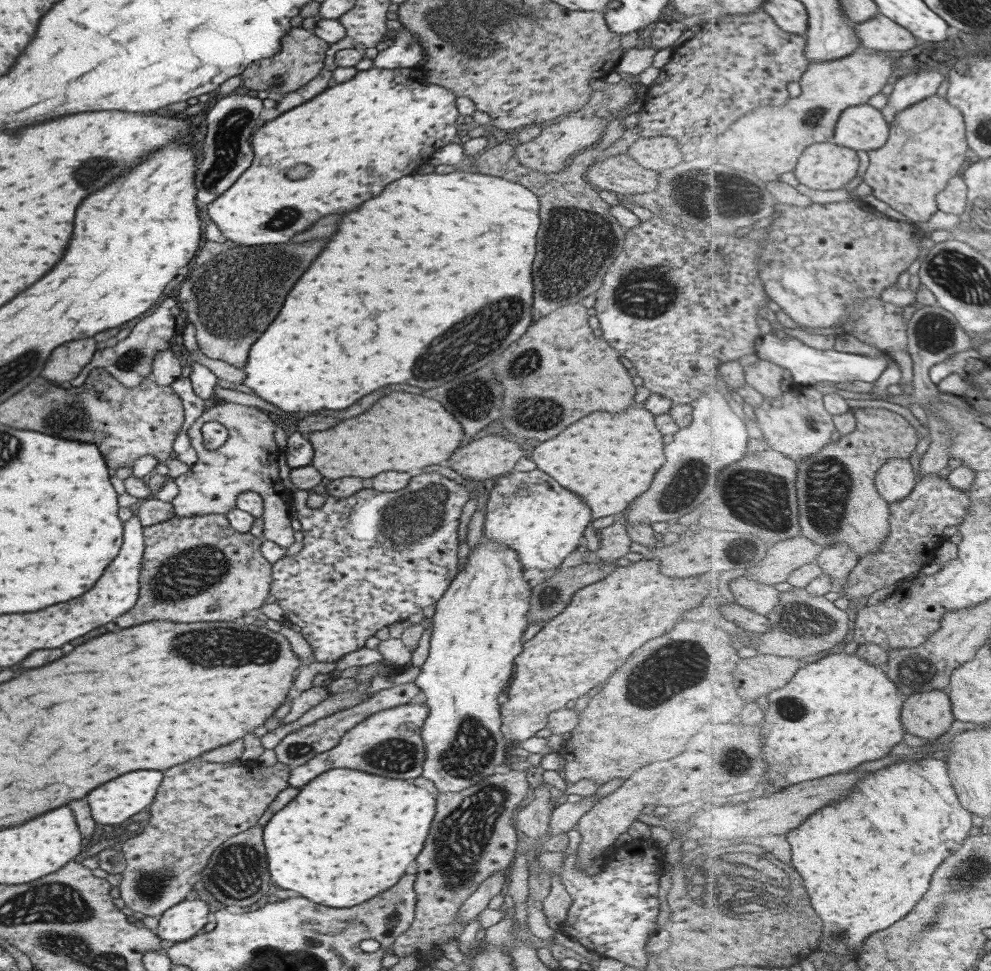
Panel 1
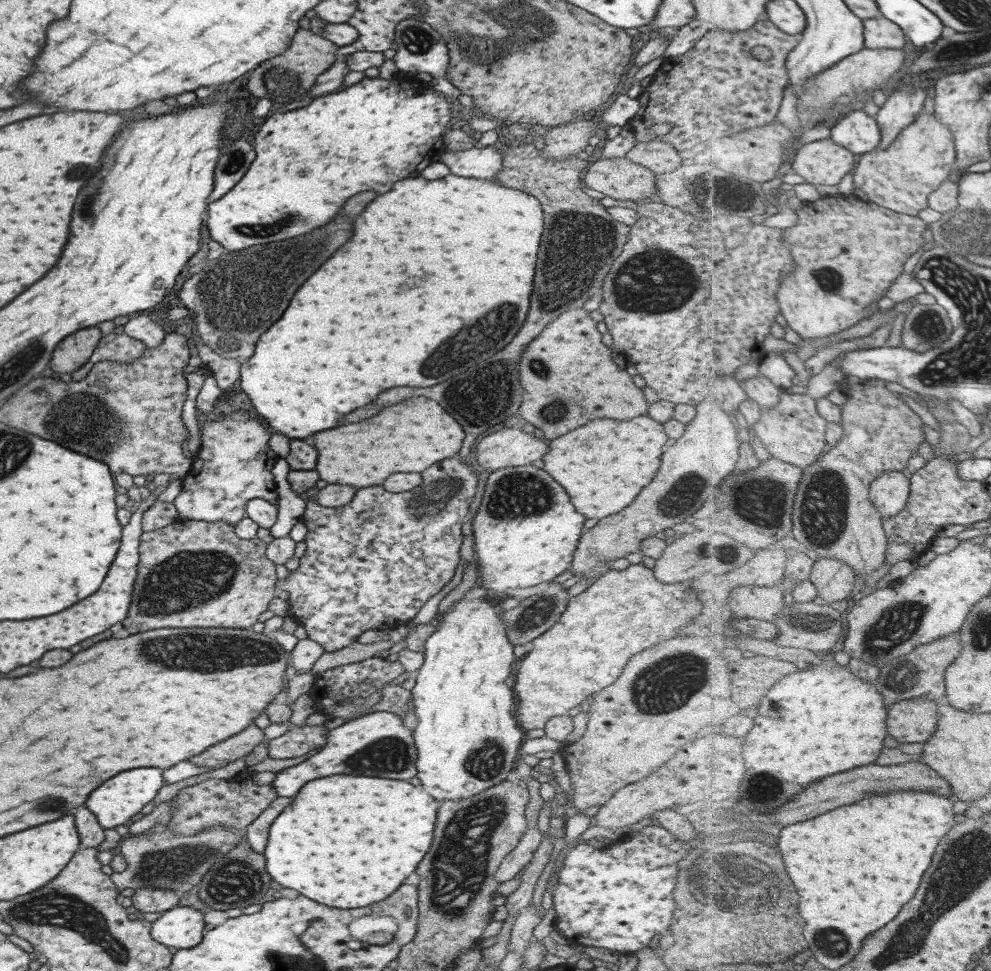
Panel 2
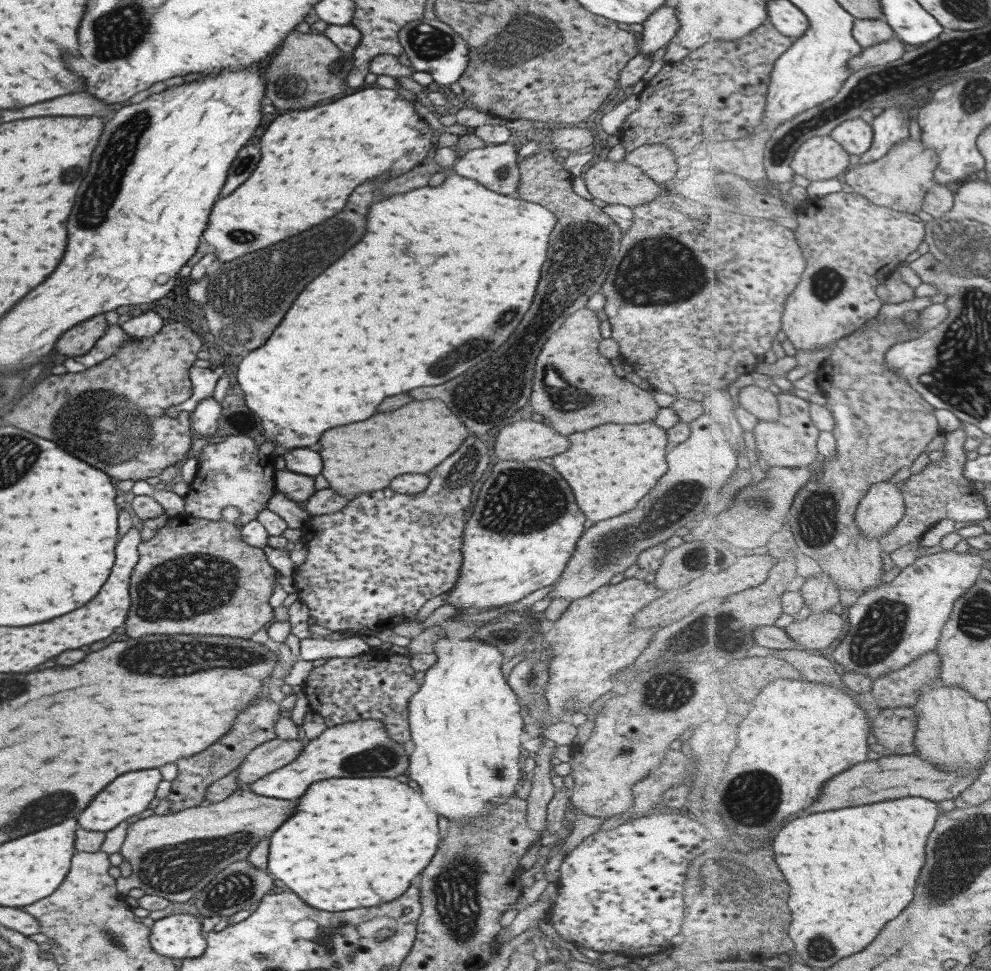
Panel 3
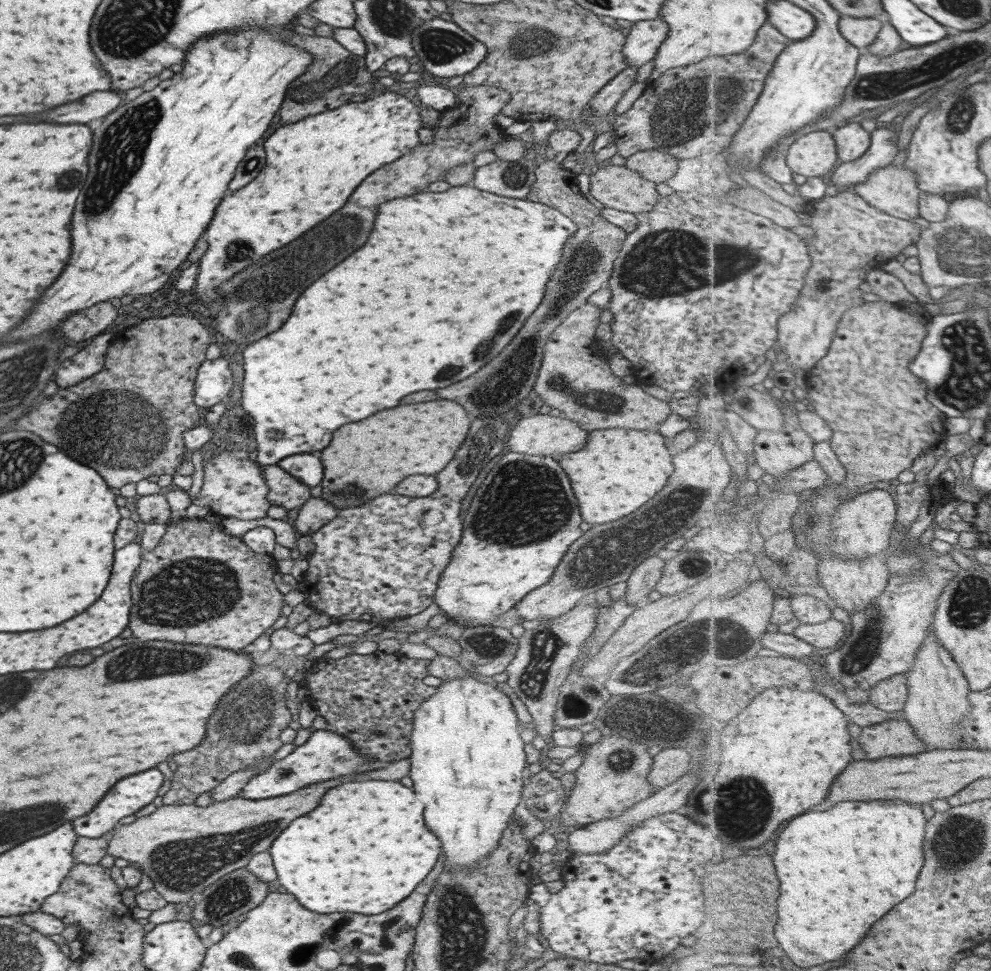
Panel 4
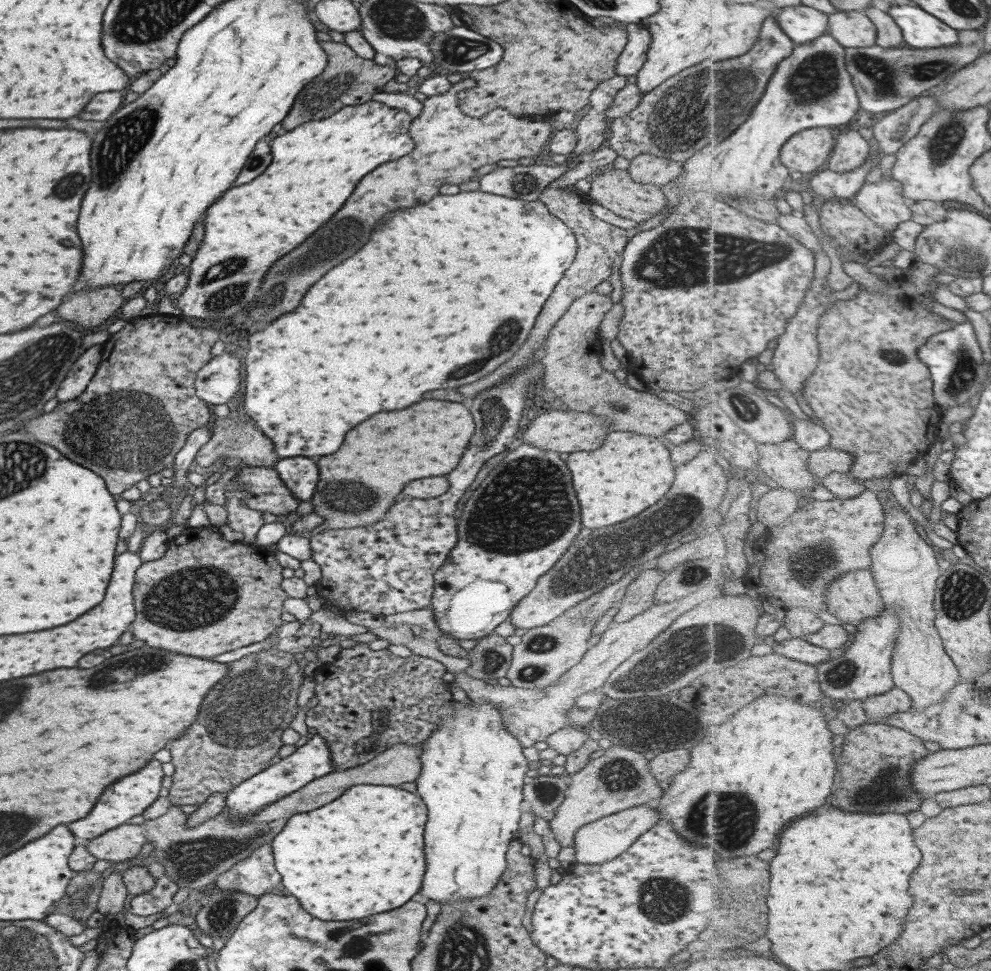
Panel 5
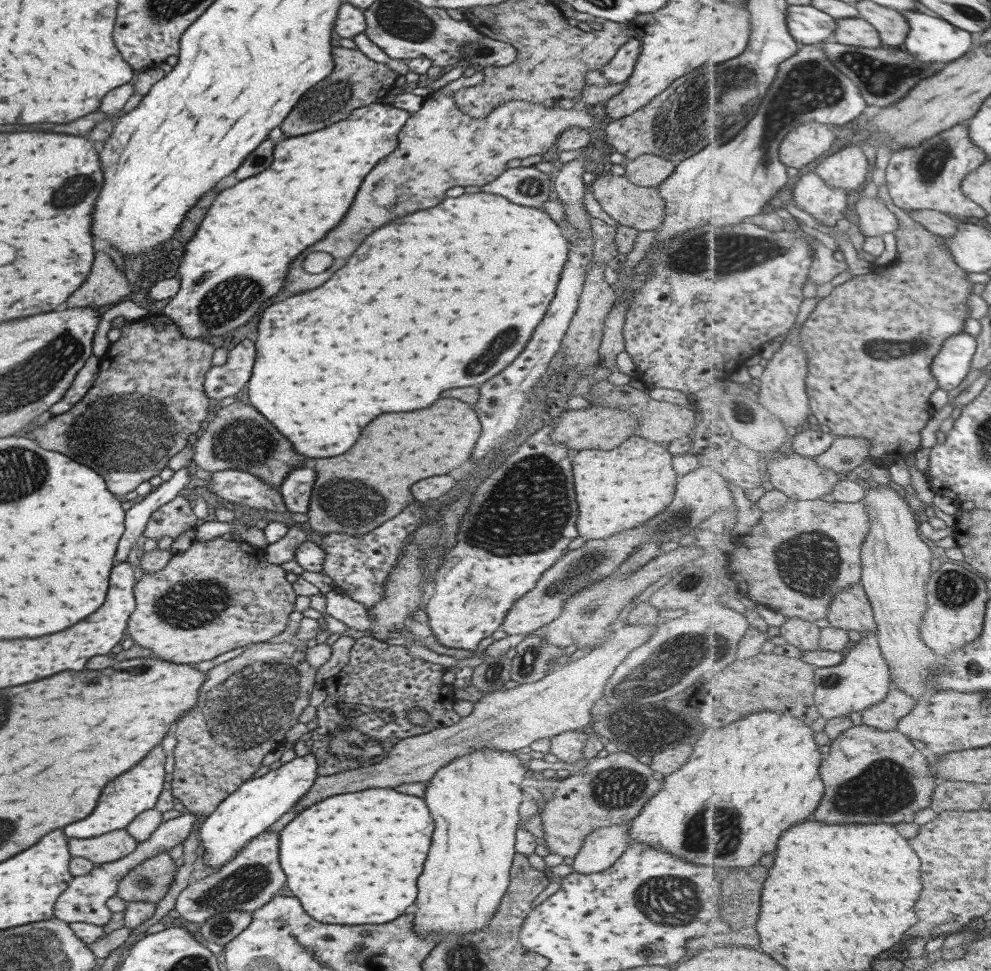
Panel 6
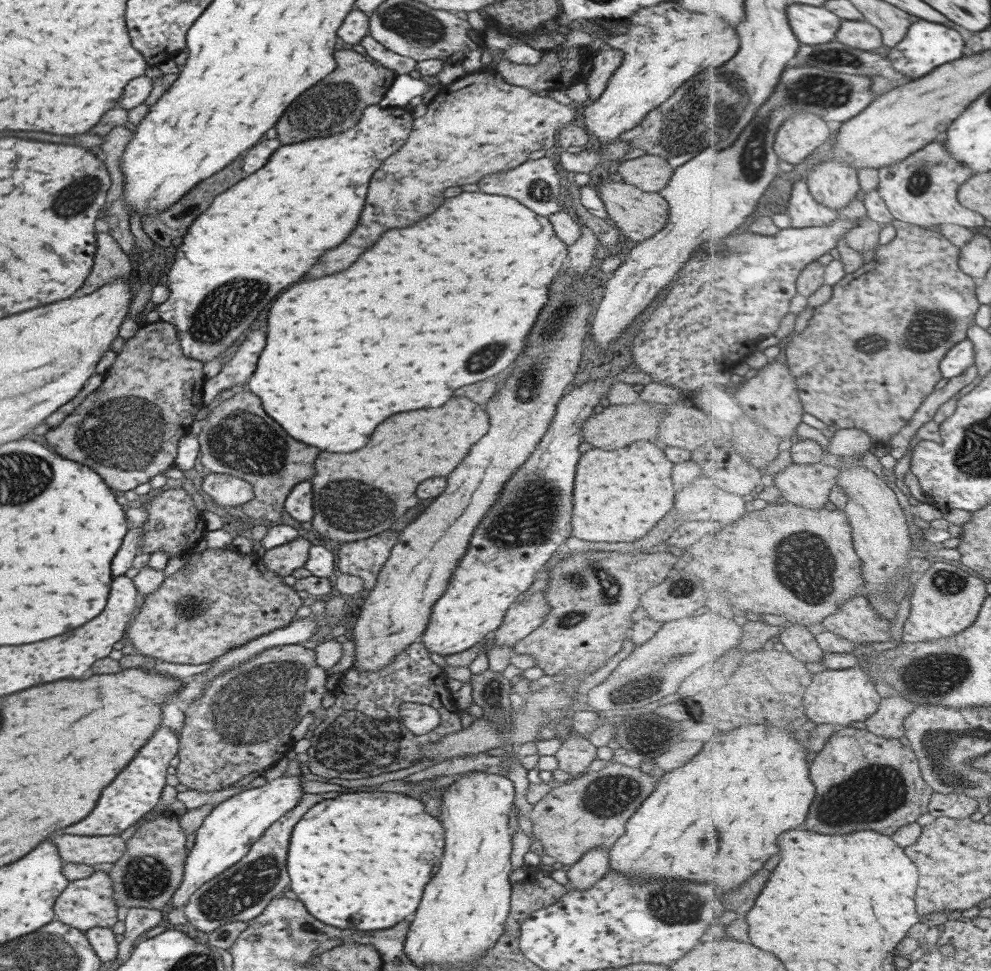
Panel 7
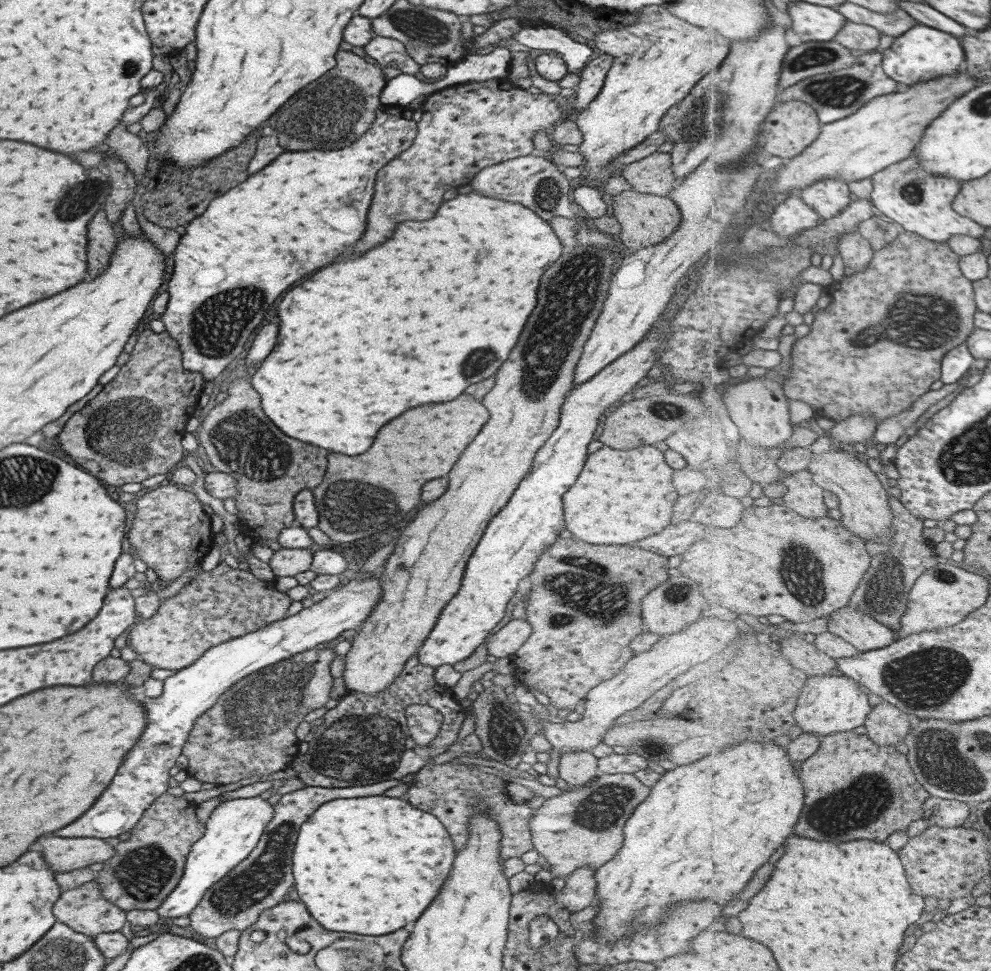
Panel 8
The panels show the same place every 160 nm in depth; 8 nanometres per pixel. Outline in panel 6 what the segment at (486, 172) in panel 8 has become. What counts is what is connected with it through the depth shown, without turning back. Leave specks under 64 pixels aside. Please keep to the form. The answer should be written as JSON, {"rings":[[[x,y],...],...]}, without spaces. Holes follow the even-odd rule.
{"rings":[[[529,165],[505,169],[491,182],[480,186],[480,190],[503,196],[513,204],[542,209],[542,204],[548,200],[550,186],[551,177]]]}

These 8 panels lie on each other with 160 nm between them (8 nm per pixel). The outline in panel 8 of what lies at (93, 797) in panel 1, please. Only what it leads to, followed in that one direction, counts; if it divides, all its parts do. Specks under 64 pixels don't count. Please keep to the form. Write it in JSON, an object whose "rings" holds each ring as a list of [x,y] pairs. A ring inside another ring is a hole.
{"rings":[[[380,570],[374,572],[369,579],[342,581],[310,608],[303,607],[294,615],[208,648],[193,664],[165,678],[159,697],[141,697],[139,700],[143,700],[141,704],[146,716],[143,734],[127,752],[123,764],[119,766],[119,772],[113,776],[111,784],[103,790],[97,802],[87,812],[83,812],[79,820],[57,830],[55,836],[103,839],[117,837],[131,830],[143,811],[168,790],[169,768],[175,766],[175,758],[182,754],[181,748],[195,718],[215,704],[232,684],[253,674],[252,672],[309,650],[321,642],[335,640],[343,630],[357,628],[367,618],[375,603],[378,603],[381,594],[381,584],[378,581]]]}

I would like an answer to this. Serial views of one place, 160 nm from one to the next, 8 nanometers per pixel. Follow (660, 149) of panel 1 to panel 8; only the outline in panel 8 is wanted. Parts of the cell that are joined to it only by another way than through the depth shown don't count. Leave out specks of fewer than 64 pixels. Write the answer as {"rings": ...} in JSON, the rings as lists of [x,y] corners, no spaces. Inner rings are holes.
{"rings":[[[657,152],[618,169],[634,191],[665,197],[676,178],[670,169],[670,153]]]}

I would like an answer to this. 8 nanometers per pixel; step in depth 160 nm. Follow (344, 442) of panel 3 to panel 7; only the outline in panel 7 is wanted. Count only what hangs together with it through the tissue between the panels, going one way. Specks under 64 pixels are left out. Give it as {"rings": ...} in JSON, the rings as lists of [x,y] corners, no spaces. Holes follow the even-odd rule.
{"rings":[[[449,398],[449,400],[447,400],[447,404],[443,404],[443,406],[439,406],[439,408],[425,408],[425,410],[419,410],[419,412],[403,412],[403,414],[395,414],[395,416],[389,416],[389,418],[387,418],[387,420],[383,420],[383,422],[381,422],[381,424],[379,424],[379,426],[377,426],[377,428],[375,428],[375,430],[373,430],[373,434],[371,434],[371,438],[369,438],[369,440],[367,440],[367,444],[365,444],[365,446],[363,446],[363,448],[359,448],[359,452],[349,452],[349,454],[347,454],[347,456],[343,456],[343,454],[331,454],[331,452],[321,452],[321,454],[319,454],[319,456],[317,456],[317,458],[315,458],[315,464],[314,464],[315,476],[313,476],[309,480],[310,483],[312,484],[313,516],[311,517],[311,520],[310,520],[312,529],[309,529],[310,531],[307,531],[307,530],[303,529],[302,527],[298,528],[297,533],[298,533],[299,537],[303,538],[303,540],[307,540],[310,543],[310,546],[316,546],[316,545],[319,545],[318,541],[321,537],[328,538],[329,540],[332,540],[332,541],[349,543],[349,542],[354,542],[354,541],[359,541],[359,540],[362,540],[365,538],[369,538],[371,536],[375,536],[375,534],[379,534],[379,532],[383,532],[385,529],[393,530],[393,532],[397,532],[399,534],[399,532],[402,532],[402,529],[406,525],[408,525],[409,523],[414,521],[415,518],[418,517],[421,514],[421,512],[423,512],[423,510],[433,500],[433,498],[417,500],[417,498],[415,498],[415,494],[413,494],[413,492],[415,492],[415,486],[417,486],[417,484],[419,484],[419,482],[421,482],[421,480],[425,480],[425,478],[431,478],[431,476],[445,476],[445,474],[449,474],[449,472],[451,472],[451,470],[453,470],[453,468],[455,468],[455,466],[457,466],[457,464],[459,464],[459,462],[461,462],[461,460],[463,460],[463,456],[465,456],[465,454],[467,454],[467,450],[469,450],[469,448],[471,448],[471,446],[473,446],[473,444],[475,444],[475,440],[479,440],[479,436],[483,436],[483,434],[485,434],[485,430],[487,430],[487,416],[485,416],[485,412],[483,412],[483,410],[481,410],[481,408],[479,408],[479,406],[477,406],[477,404],[473,404],[473,402],[471,402],[471,400],[467,400],[467,398]],[[389,496],[391,496],[391,500],[395,500],[395,504],[399,504],[399,508],[410,508],[402,516],[400,516],[397,520],[395,520],[395,518],[393,518],[393,516],[395,516],[395,514],[393,514],[393,510],[395,510],[395,504],[393,504],[393,502],[391,502],[391,500],[389,500]]]}

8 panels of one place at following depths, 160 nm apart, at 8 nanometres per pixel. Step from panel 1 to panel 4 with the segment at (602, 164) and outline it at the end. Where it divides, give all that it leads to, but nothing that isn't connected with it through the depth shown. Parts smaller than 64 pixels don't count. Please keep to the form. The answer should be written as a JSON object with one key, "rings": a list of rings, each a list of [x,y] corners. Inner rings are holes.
{"rings":[[[604,163],[590,176],[589,193],[607,208],[643,214],[659,200],[655,185],[625,165]]]}

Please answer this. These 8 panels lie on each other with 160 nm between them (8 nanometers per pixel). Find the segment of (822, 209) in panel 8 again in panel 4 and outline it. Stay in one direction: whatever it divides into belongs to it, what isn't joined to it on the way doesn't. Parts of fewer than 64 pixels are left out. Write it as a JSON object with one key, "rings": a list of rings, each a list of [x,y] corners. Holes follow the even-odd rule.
{"rings":[[[848,123],[834,129],[833,136],[839,145],[839,158],[843,163],[861,158],[872,141],[872,133],[860,123]]]}

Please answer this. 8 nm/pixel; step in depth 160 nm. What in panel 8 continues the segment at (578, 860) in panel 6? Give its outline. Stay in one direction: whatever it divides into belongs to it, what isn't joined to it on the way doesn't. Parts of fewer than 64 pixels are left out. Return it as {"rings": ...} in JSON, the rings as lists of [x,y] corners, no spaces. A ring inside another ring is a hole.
{"rings":[[[579,867],[564,878],[565,885],[555,893],[555,902],[567,912],[586,908],[595,898],[595,877],[591,867]]]}

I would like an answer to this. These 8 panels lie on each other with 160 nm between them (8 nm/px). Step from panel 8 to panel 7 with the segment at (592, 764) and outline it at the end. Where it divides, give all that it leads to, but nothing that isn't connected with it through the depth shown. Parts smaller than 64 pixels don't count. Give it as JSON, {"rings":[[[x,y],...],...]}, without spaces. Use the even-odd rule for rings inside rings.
{"rings":[[[564,733],[564,741],[554,754],[559,770],[572,777],[583,774],[587,765],[595,758],[595,746],[577,733]]]}

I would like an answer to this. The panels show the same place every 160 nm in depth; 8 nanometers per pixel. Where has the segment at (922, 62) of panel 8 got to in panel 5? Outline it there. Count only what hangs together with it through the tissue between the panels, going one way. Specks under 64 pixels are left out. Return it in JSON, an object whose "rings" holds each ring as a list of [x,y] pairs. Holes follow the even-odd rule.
{"rings":[[[916,5],[892,6],[888,13],[902,28],[906,46],[915,48],[941,48],[959,42],[959,30],[951,28],[939,17],[931,16]]]}

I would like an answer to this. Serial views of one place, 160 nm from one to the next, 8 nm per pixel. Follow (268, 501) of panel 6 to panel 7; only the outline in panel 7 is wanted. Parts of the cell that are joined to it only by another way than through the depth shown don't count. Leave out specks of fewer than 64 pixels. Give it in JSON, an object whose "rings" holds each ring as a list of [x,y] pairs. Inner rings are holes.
{"rings":[[[210,473],[200,482],[201,492],[218,505],[240,506],[252,499],[252,486],[243,479],[227,476],[222,473]]]}

